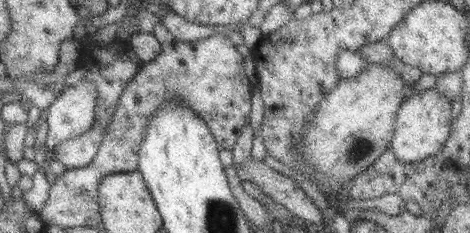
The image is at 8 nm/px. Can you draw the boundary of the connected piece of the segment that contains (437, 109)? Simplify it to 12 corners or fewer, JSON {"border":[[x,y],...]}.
{"border":[[418,91],[397,112],[396,158],[434,156],[450,136],[452,100]]}

